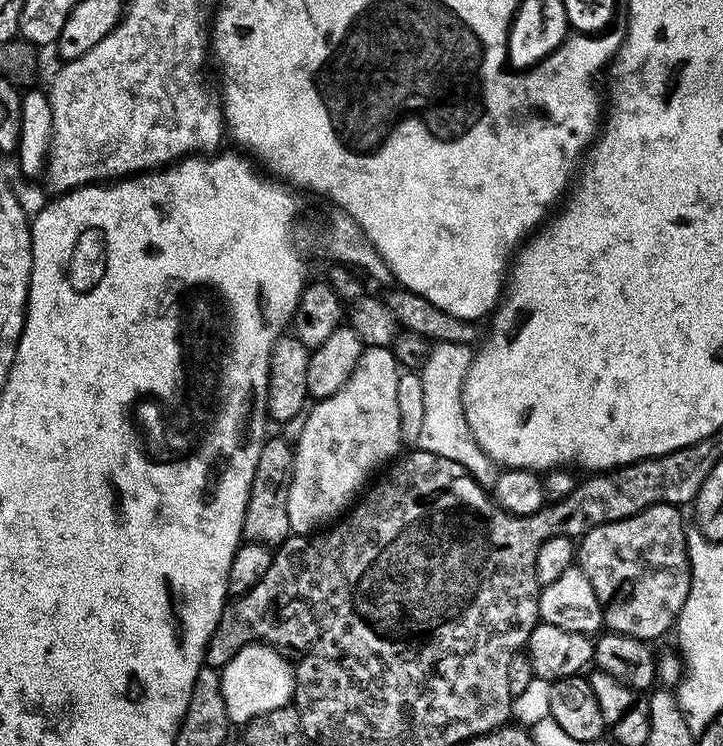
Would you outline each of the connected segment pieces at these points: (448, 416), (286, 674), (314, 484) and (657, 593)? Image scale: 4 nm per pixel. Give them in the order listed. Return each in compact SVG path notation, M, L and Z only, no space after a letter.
M442 342L441 344L433 343L431 345L427 360L418 372L425 390L425 414L422 434L418 444L423 451L430 454L442 454L442 458L454 458L454 462L468 468L468 473L475 480L488 482L488 479L491 481L497 475L497 465L474 438L464 413L464 380L467 378L468 371L472 366L473 355L473 349L469 345L459 344L458 342Z
M257 642L238 650L230 663L224 665L220 685L226 698L228 719L233 725L244 726L255 716L293 703L296 691L294 668L280 656L283 655L277 649Z
M365 347L346 386L342 386L338 394L311 405L312 413L310 408L303 417L300 441L297 439L294 444L294 478L290 482L290 499L286 502L293 533L315 533L321 526L347 513L369 481L401 455L398 408L401 373L401 364L392 348Z
M674 504L650 506L625 520L610 522L590 530L578 544L578 566L594 586L598 602L604 611L604 628L630 634L639 640L656 642L659 636L673 631L682 606L692 586L692 566L688 558L688 533L684 516Z

